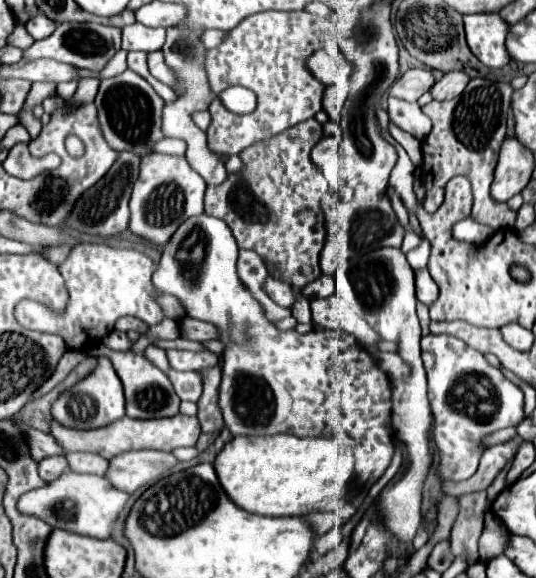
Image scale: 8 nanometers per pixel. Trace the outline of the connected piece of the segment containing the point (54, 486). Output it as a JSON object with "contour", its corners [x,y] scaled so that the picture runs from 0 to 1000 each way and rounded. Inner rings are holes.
{"contour":[[[125,815],[110,822],[110,829],[99,829],[80,843],[43,853],[39,863],[32,863],[32,881],[43,891],[80,898],[103,915],[121,915],[177,933],[203,933],[211,905],[237,863],[241,856],[233,849],[215,846],[200,829],[185,822],[151,822]]]}

